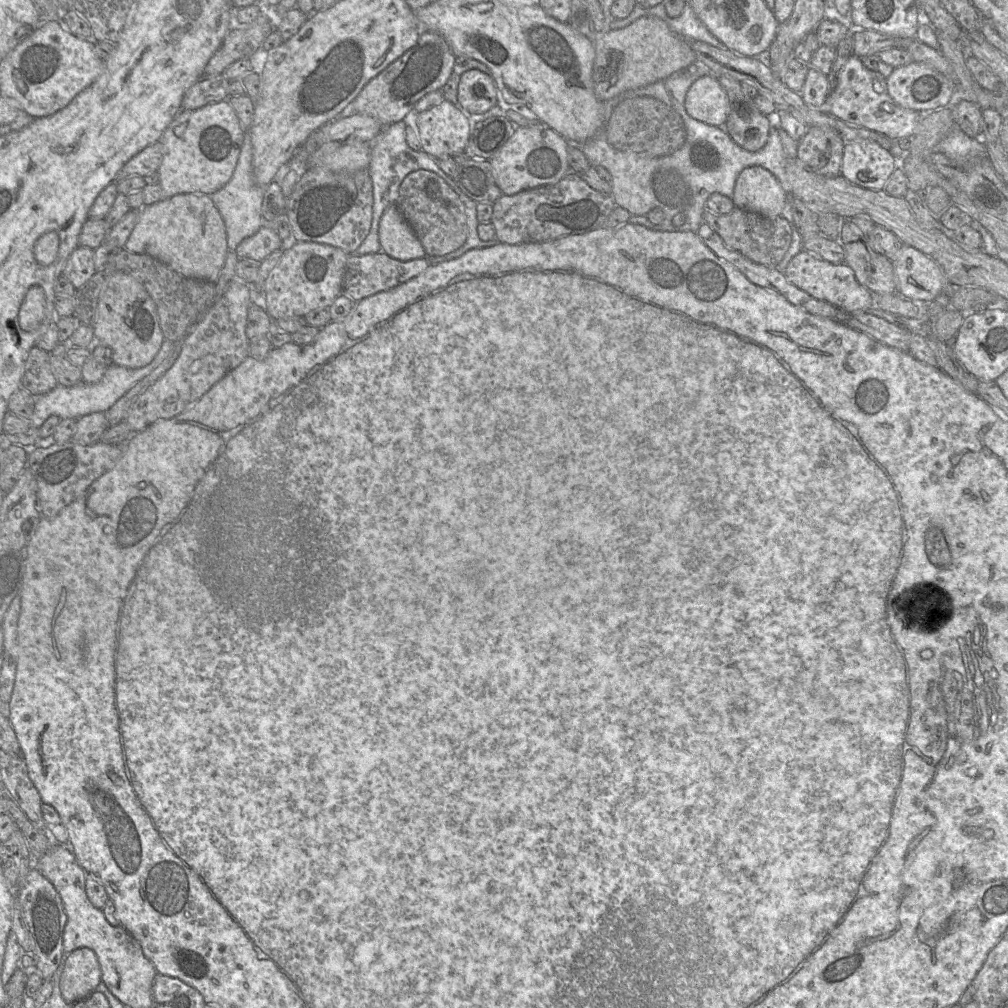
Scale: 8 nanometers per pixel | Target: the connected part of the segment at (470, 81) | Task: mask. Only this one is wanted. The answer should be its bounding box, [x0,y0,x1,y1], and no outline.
[458,69,498,113]

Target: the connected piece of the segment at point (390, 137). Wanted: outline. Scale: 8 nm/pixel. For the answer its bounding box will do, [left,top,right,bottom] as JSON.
[353,121,499,265]

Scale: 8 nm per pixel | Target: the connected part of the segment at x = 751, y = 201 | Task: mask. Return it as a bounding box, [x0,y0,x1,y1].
[731,166,788,217]

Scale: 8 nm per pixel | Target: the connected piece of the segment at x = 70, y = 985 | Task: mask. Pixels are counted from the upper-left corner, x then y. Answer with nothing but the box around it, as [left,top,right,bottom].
[59,948,102,1003]

